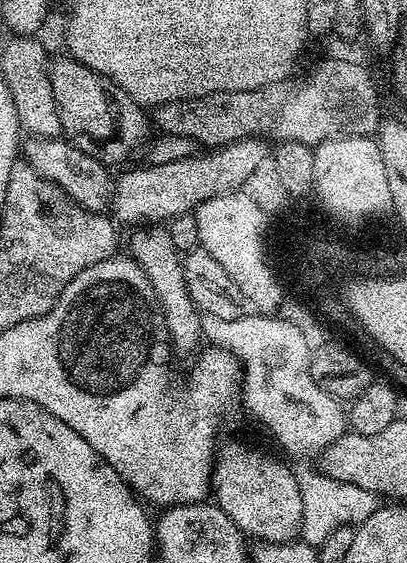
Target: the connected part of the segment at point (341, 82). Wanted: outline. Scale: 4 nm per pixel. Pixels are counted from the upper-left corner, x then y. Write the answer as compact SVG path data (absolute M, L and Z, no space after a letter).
M325 58L309 75L306 76L305 82L301 82L298 86L289 87L289 84L282 84L276 82L270 86L265 86L262 90L248 90L247 92L235 92L234 90L220 90L214 94L205 94L202 98L188 98L182 102L168 102L162 106L156 107L151 114L152 121L155 123L156 129L161 134L174 134L175 136L187 136L192 138L194 142L200 144L205 148L216 148L219 146L226 146L229 142L238 142L244 138L262 138L270 140L274 138L274 143L280 144L283 142L298 142L299 144L307 144L311 147L318 147L321 143L329 138L347 138L350 134L360 134L362 136L373 136L377 133L378 126L383 121L381 115L381 102L377 99L377 86L373 83L373 78L361 66L356 66L353 62L348 62L345 58Z

